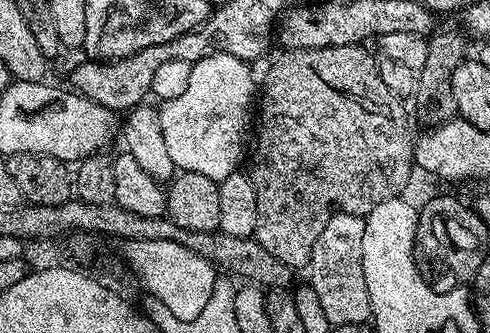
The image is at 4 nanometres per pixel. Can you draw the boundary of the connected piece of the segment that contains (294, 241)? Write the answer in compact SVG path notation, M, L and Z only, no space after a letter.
M354 44L338 45L326 48L302 48L300 50L285 50L281 59L273 58L268 76L262 84L258 95L258 127L260 123L260 136L255 136L256 156L252 159L250 178L254 185L254 193L258 197L258 221L256 222L255 239L266 249L266 253L274 253L278 261L293 269L307 268L312 262L314 241L326 229L326 221L340 211L351 215L367 217L375 207L382 205L382 201L390 201L405 194L408 182L414 172L414 134L408 128L408 115L404 112L401 96L390 93L386 89L386 81L382 81L380 64L377 56L367 51L367 46Z

